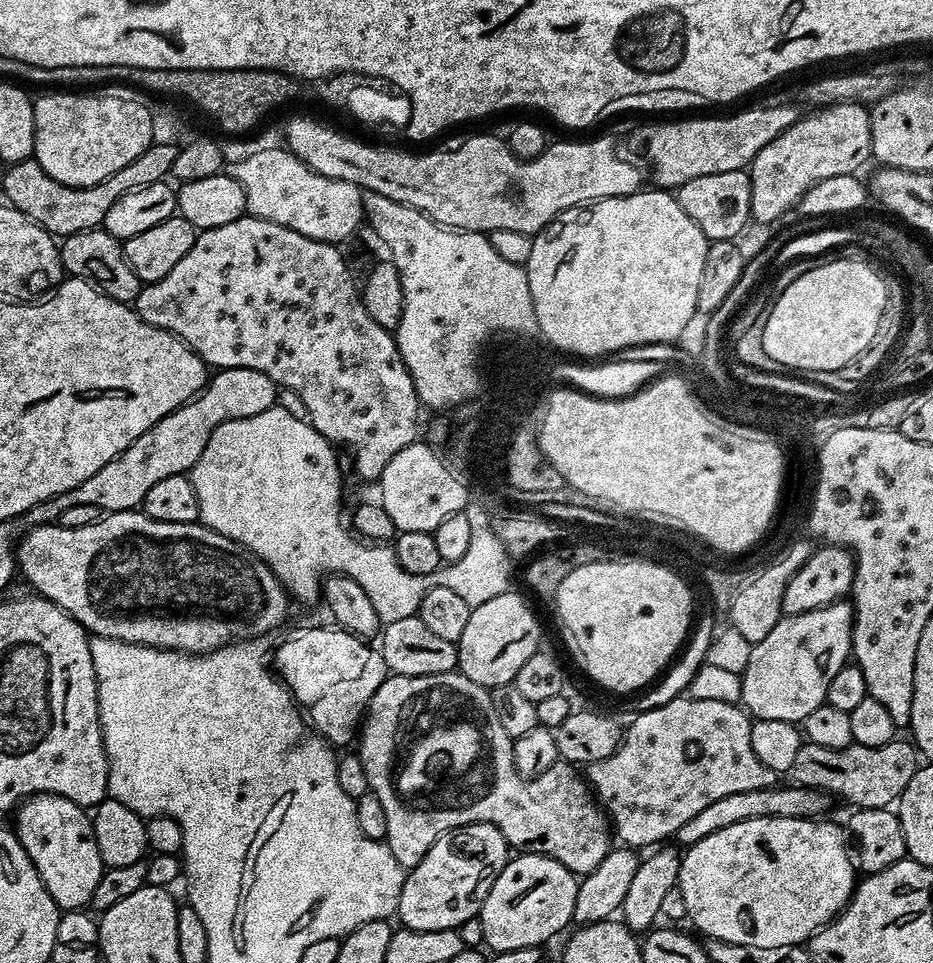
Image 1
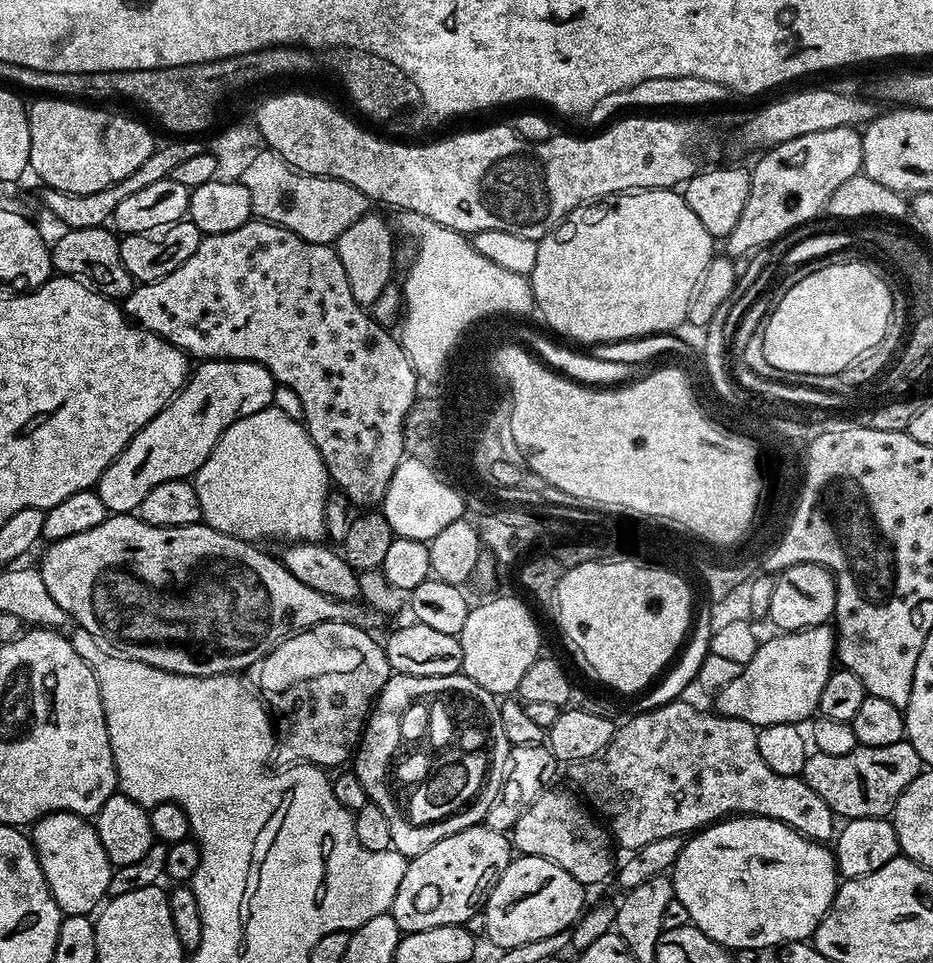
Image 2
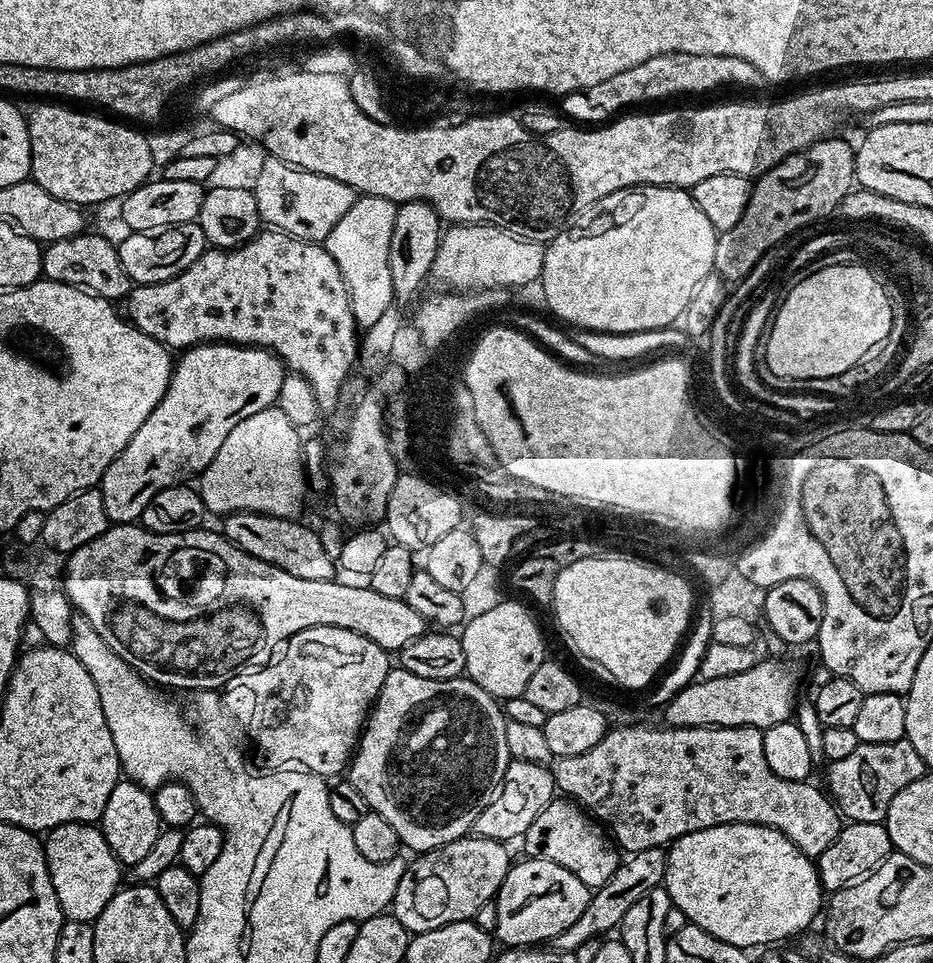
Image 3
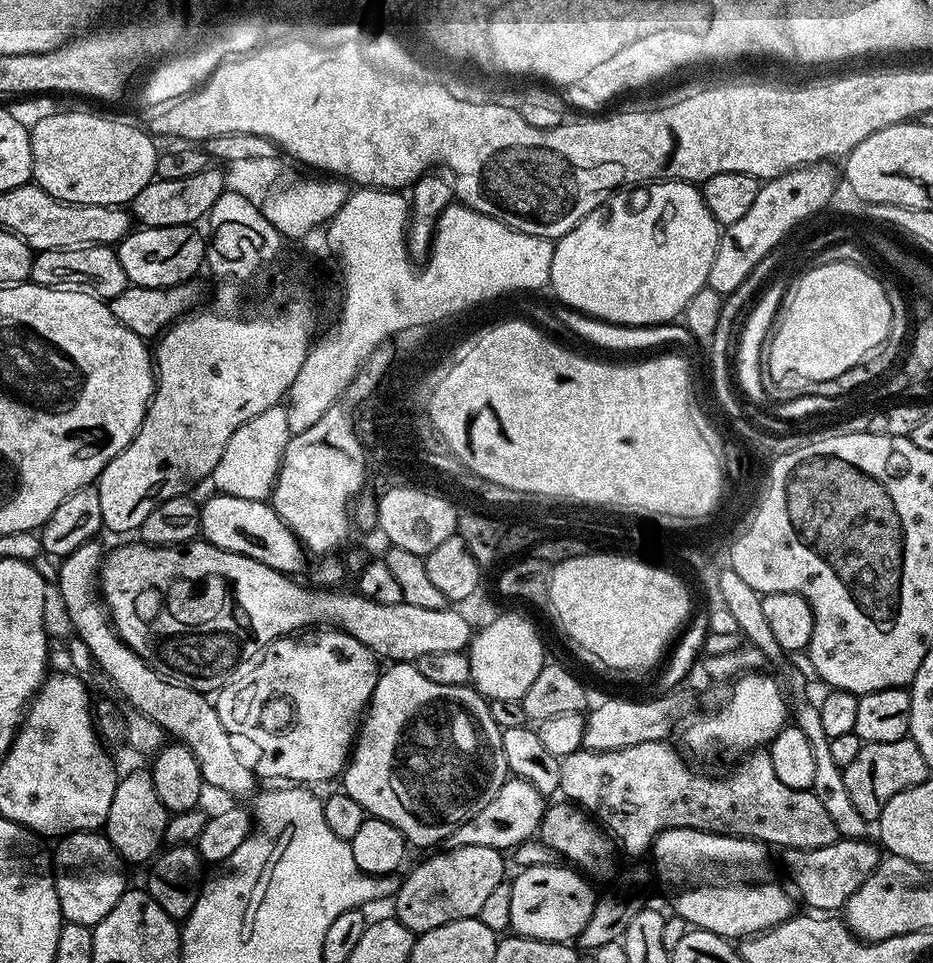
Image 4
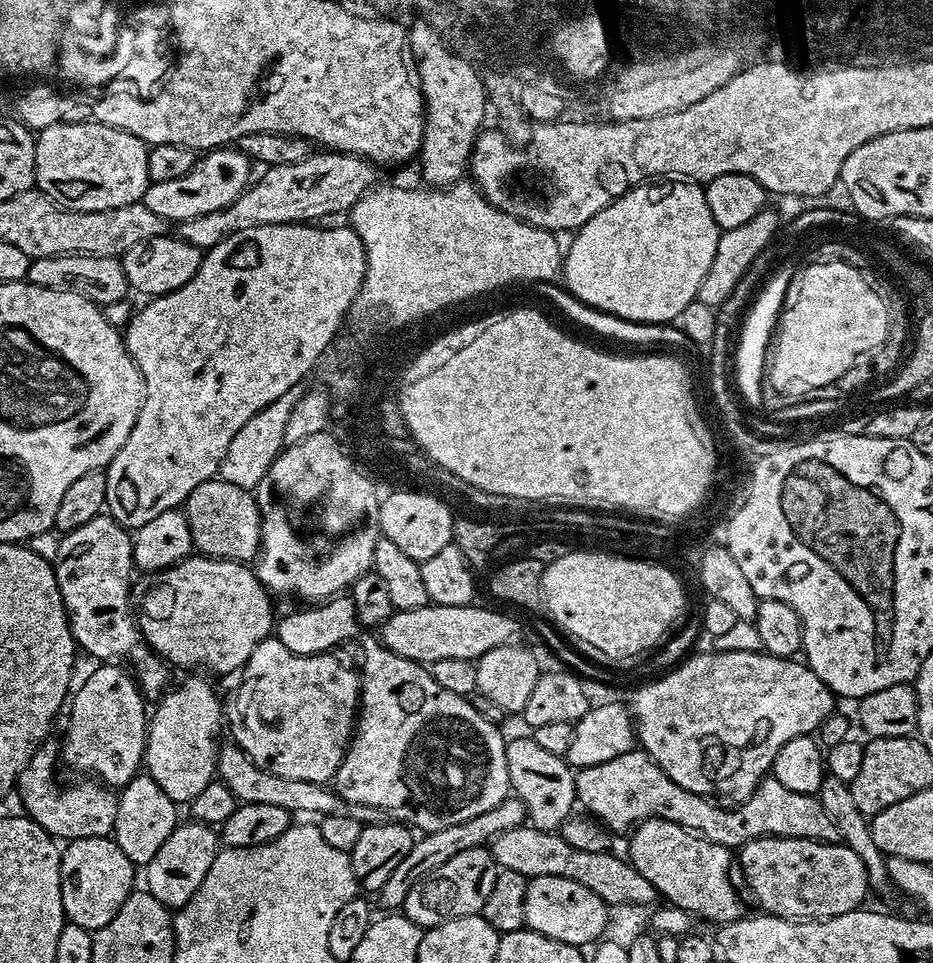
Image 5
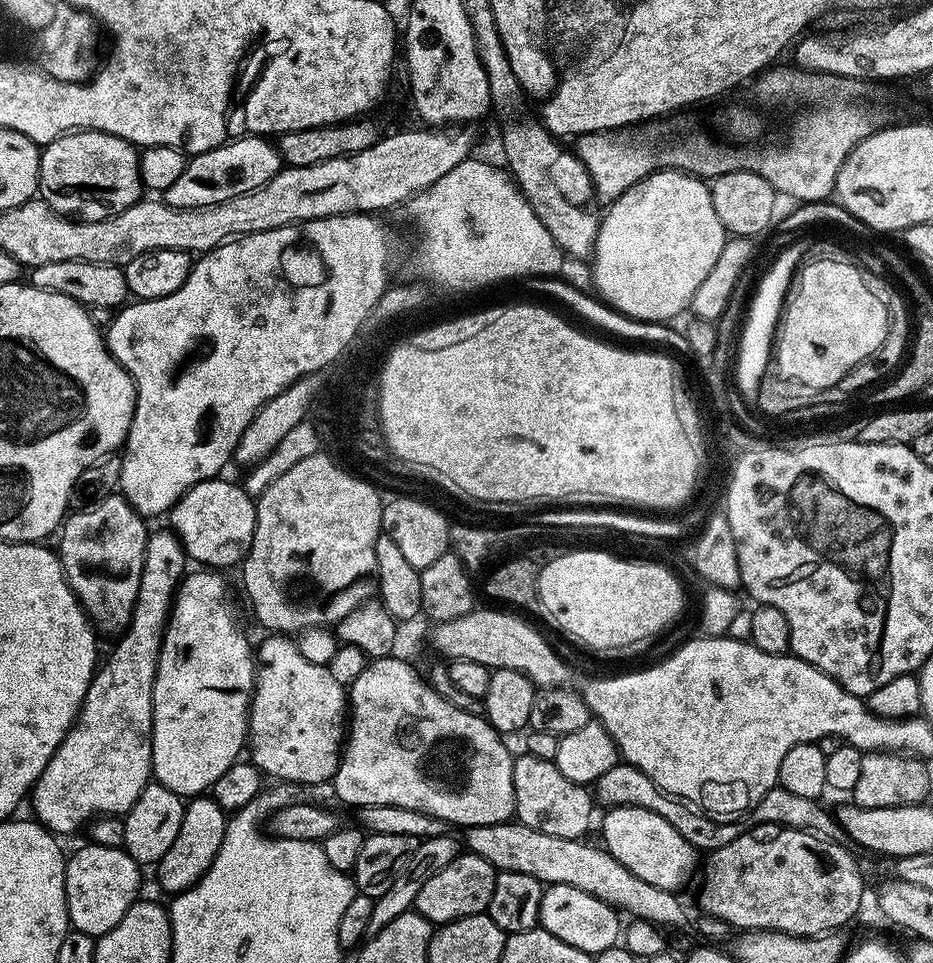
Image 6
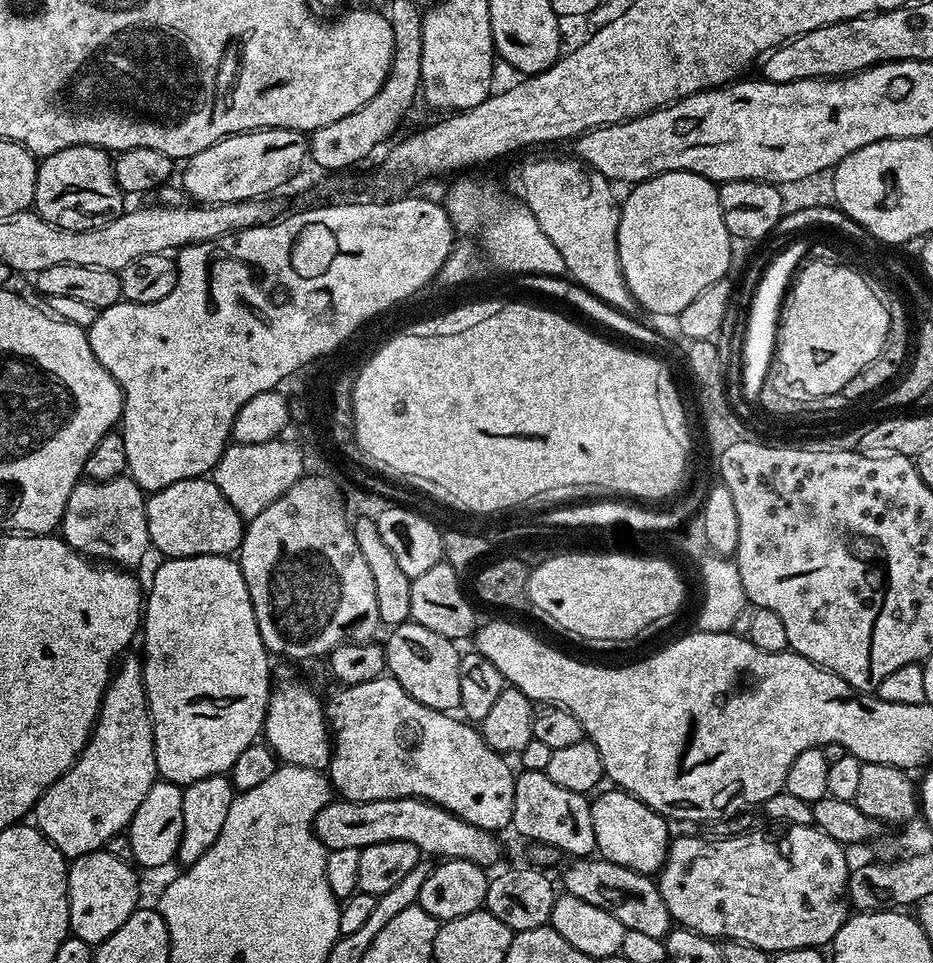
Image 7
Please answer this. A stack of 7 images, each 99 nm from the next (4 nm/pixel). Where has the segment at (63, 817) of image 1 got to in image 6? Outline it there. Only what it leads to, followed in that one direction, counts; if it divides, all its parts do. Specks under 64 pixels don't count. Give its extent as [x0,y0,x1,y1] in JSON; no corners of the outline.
[64,842,142,938]

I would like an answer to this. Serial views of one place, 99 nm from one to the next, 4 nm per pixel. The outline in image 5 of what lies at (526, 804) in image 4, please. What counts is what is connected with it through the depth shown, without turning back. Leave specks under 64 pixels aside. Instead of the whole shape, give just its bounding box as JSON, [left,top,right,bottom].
[378,798,525,909]

